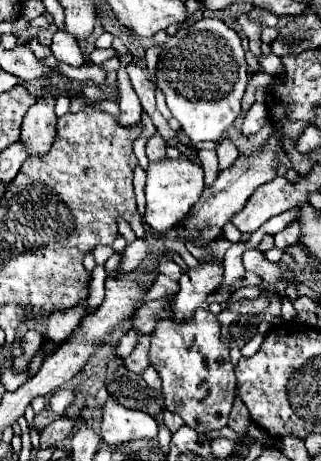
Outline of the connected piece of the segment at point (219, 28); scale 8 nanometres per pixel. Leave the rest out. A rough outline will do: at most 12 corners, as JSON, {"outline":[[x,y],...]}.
{"outline":[[218,18],[168,36],[154,80],[190,142],[218,142],[248,82]]}

